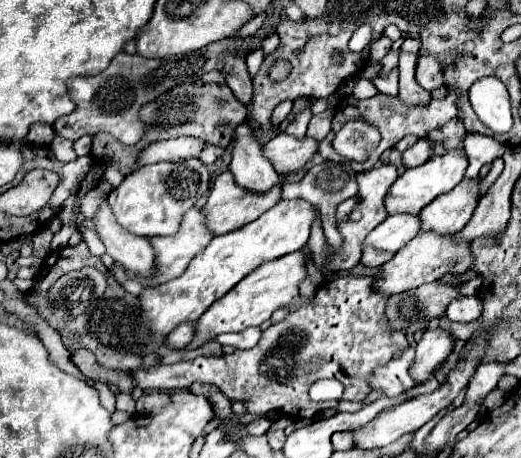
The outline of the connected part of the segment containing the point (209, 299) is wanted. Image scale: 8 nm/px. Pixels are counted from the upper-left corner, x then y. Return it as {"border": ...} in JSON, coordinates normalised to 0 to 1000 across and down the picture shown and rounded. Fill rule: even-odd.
{"border":[[[582,434],[536,439],[486,487],[466,491],[447,509],[409,517],[401,535],[370,561],[347,605],[305,627],[278,627],[267,644],[267,666],[274,679],[278,710],[294,727],[294,745],[317,745],[317,736],[347,705],[378,701],[386,683],[393,683],[417,653],[440,640],[466,605],[474,605],[497,579],[574,548],[593,522],[593,500],[601,483],[605,461],[597,443]]]}

